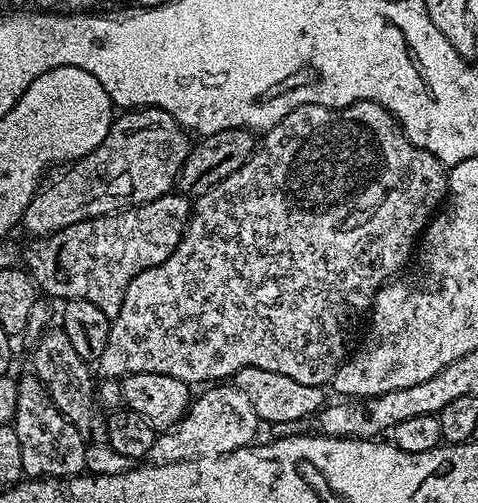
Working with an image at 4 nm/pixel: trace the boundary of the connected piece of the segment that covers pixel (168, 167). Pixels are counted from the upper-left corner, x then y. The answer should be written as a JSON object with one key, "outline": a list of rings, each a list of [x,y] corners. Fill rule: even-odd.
{"outline":[[[144,108],[119,115],[96,150],[89,152],[84,159],[75,161],[56,184],[47,189],[45,187],[34,196],[25,208],[23,226],[26,226],[32,236],[45,238],[76,222],[113,216],[167,195],[177,183],[179,170],[183,168],[183,163],[190,153],[192,142],[188,138],[189,133],[176,123],[172,115],[162,109]]]}

